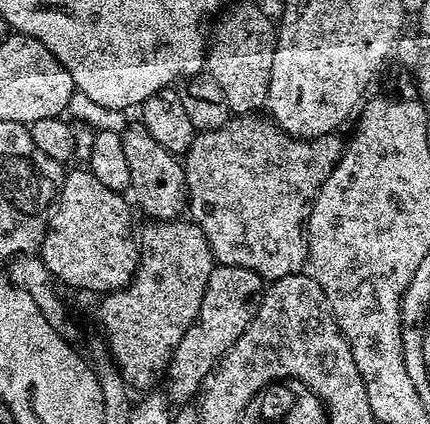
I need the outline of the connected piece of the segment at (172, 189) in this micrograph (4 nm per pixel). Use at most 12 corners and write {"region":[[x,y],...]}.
{"region":[[140,120],[120,131],[132,201],[149,220],[186,213],[185,168]]}

